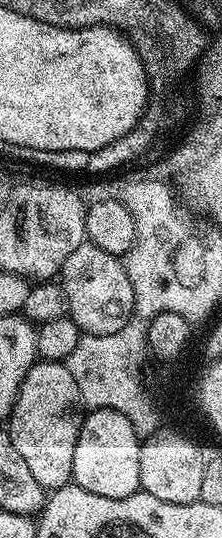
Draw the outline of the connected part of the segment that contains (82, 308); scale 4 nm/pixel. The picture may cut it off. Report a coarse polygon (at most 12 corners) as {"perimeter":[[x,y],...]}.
{"perimeter":[[88,243],[63,263],[67,316],[102,337],[130,320],[118,254]]}

